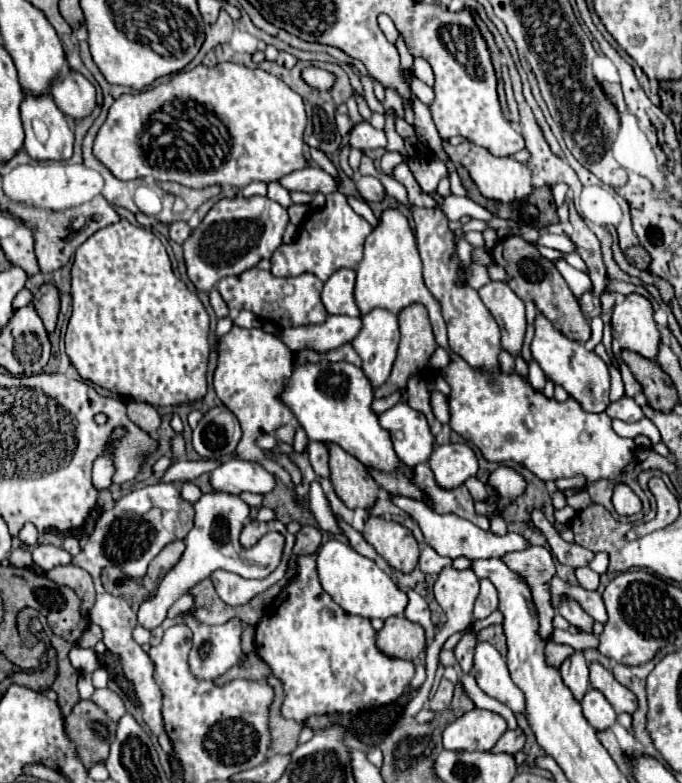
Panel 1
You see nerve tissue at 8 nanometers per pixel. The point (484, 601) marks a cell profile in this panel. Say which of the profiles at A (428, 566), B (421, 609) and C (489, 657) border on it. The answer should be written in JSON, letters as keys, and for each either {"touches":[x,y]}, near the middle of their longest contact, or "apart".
{"A":"apart","B":"apart","C":"apart"}

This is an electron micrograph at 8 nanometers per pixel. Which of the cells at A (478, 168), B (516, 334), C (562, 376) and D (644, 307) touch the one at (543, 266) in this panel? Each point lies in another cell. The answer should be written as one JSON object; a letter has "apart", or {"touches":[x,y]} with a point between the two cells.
{"A":"apart","B":{"touches":[514,292]},"C":{"touches":[559,329]},"D":"apart"}

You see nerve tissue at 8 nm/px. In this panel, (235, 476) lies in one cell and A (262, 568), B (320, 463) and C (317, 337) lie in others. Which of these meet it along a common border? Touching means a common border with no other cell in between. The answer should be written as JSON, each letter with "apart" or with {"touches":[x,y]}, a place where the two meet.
{"A":{"touches":[226,491]},"B":"apart","C":"apart"}

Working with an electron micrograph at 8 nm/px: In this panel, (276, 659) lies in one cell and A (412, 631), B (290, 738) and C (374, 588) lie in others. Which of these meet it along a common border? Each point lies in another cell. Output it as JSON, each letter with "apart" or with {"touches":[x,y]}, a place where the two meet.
{"A":{"touches":[390,655]},"B":{"touches":[287,717]},"C":{"touches":[330,595]}}

